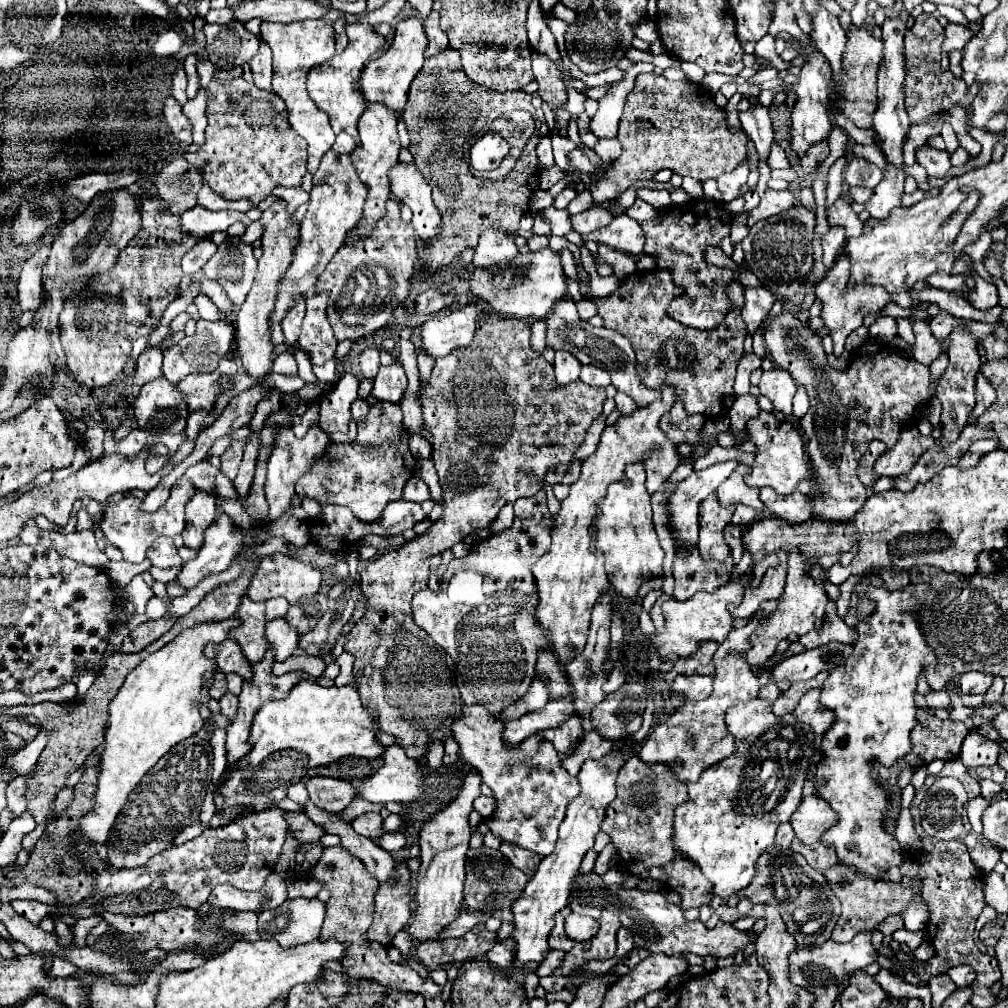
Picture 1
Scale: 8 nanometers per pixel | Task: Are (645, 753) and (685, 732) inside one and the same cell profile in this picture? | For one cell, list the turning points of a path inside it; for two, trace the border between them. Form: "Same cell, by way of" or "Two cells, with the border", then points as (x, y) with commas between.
Same cell, by way of (652, 755)

